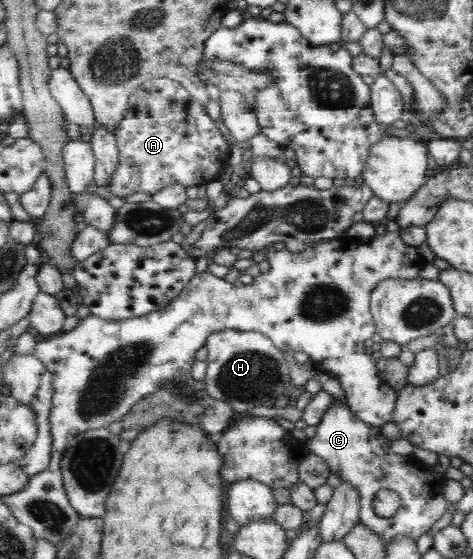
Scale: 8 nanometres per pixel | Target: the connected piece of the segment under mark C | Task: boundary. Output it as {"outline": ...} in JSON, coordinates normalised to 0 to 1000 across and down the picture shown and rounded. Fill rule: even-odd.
{"outline":[[[710,717],[681,753],[660,787],[651,785],[645,800],[651,809],[679,818],[693,832],[698,848],[715,850],[723,862],[744,866],[763,886],[763,936],[797,953],[816,971],[833,962],[869,961],[884,968],[888,957],[905,953],[926,928],[943,918],[947,896],[934,882],[939,853],[926,857],[913,846],[913,835],[892,832],[867,814],[846,814],[820,807],[820,787],[803,775],[803,762],[786,762],[757,750],[734,721]],[[827,875],[848,891],[848,903],[837,918],[810,927],[791,914],[791,893],[799,878]]]}

